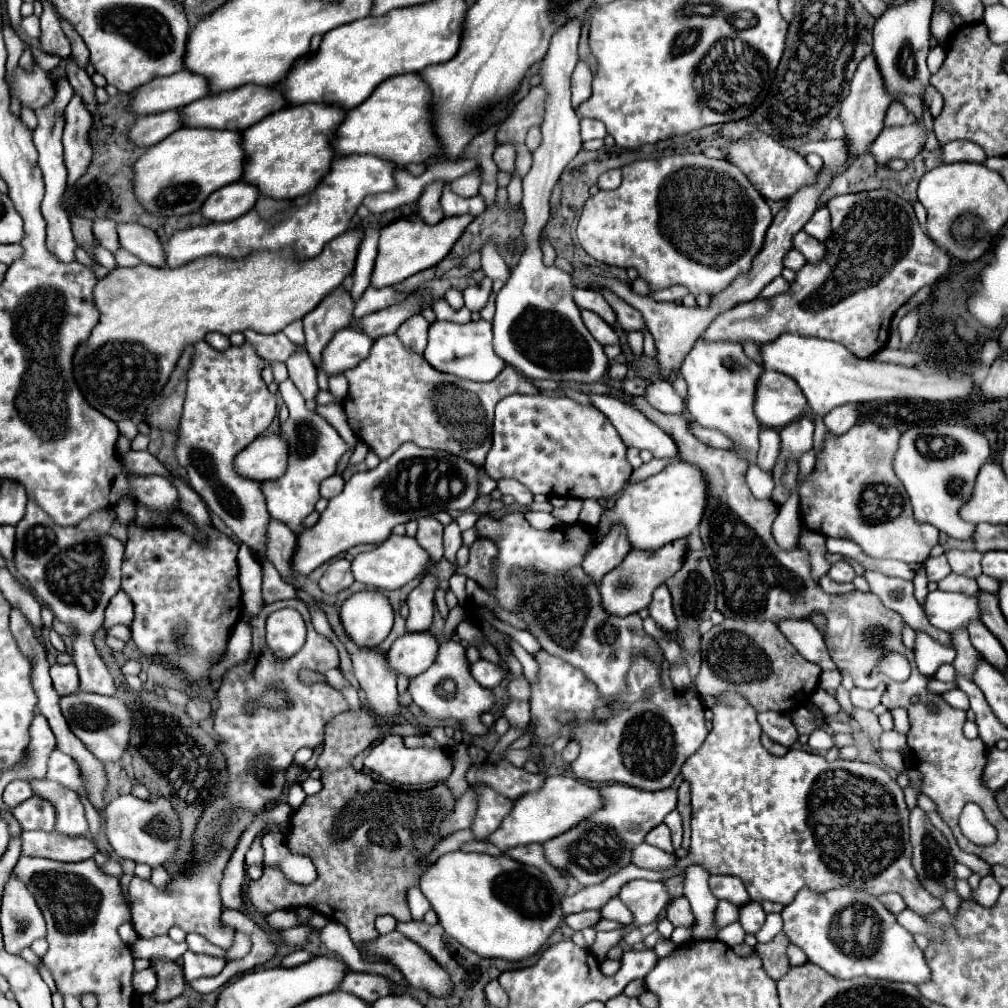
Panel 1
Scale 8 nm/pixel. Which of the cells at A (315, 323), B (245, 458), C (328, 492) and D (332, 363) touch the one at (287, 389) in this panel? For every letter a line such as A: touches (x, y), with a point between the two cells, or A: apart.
A: apart
B: touches (286, 462)
C: touches (322, 482)
D: apart

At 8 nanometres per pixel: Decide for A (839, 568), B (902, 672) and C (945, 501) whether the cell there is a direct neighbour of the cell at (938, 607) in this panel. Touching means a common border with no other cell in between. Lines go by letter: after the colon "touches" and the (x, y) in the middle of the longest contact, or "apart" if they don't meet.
A: apart
B: apart
C: apart

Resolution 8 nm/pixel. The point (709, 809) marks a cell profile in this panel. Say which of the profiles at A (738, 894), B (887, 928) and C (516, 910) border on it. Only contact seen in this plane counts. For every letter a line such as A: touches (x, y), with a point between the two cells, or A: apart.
A: touches (736, 877)
B: touches (824, 891)
C: touches (561, 905)

